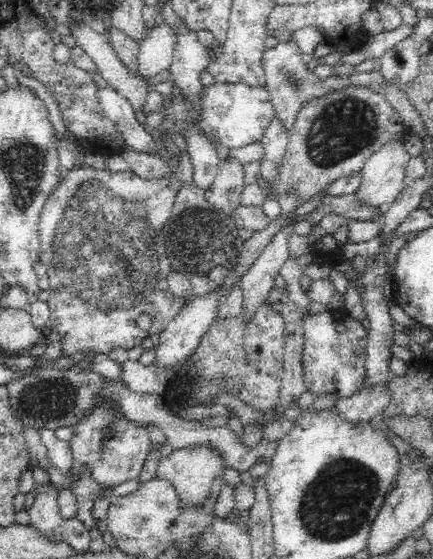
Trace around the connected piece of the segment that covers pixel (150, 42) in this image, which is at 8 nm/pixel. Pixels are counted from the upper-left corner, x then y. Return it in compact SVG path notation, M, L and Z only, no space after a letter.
M164 22L153 27L149 35L139 42L137 72L142 79L153 77L170 68L177 37L178 33Z

